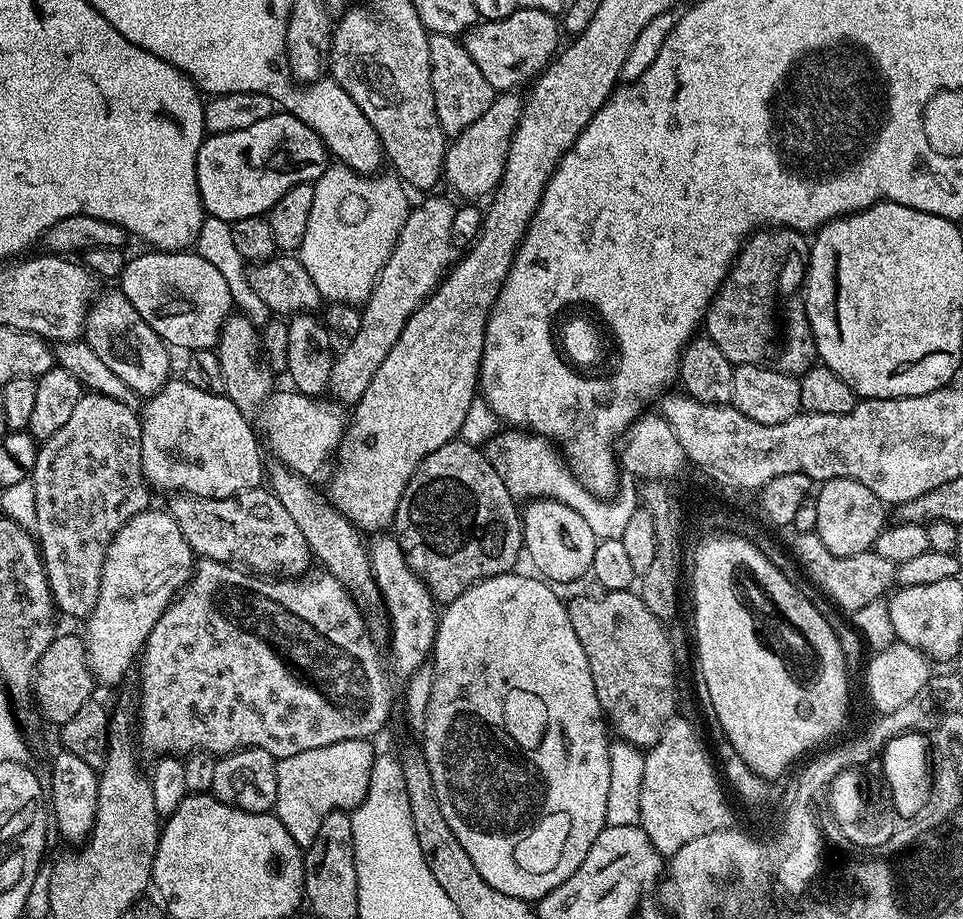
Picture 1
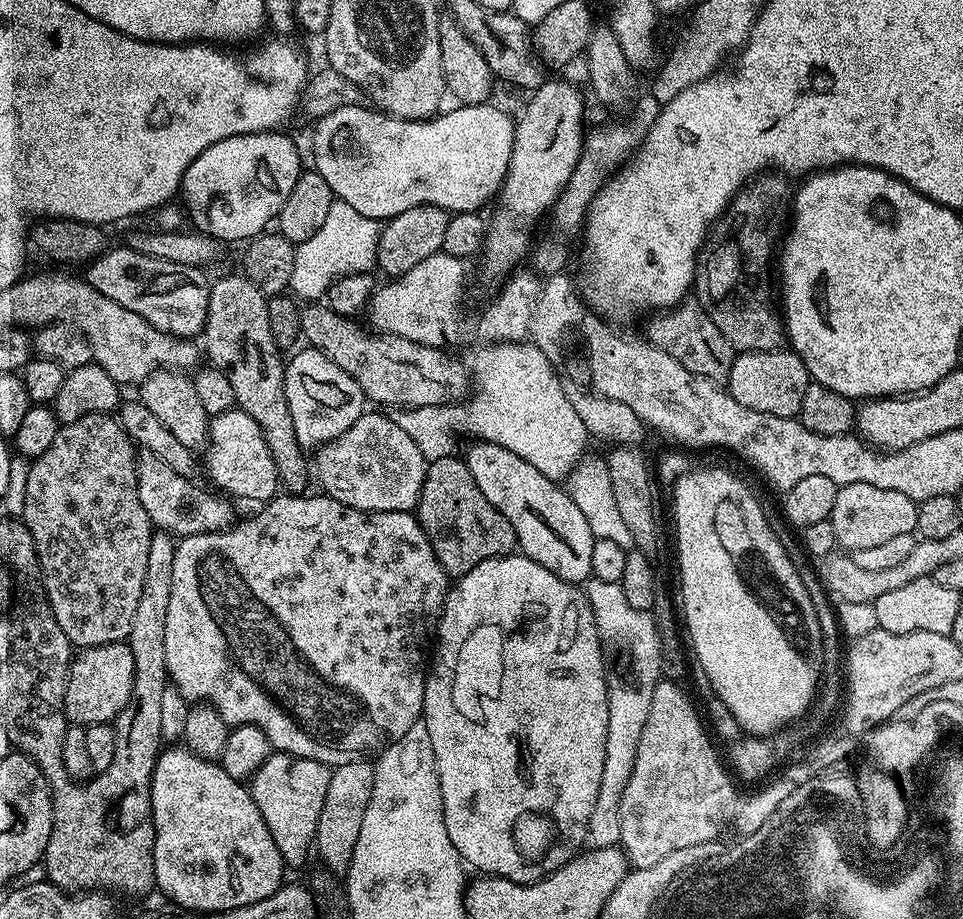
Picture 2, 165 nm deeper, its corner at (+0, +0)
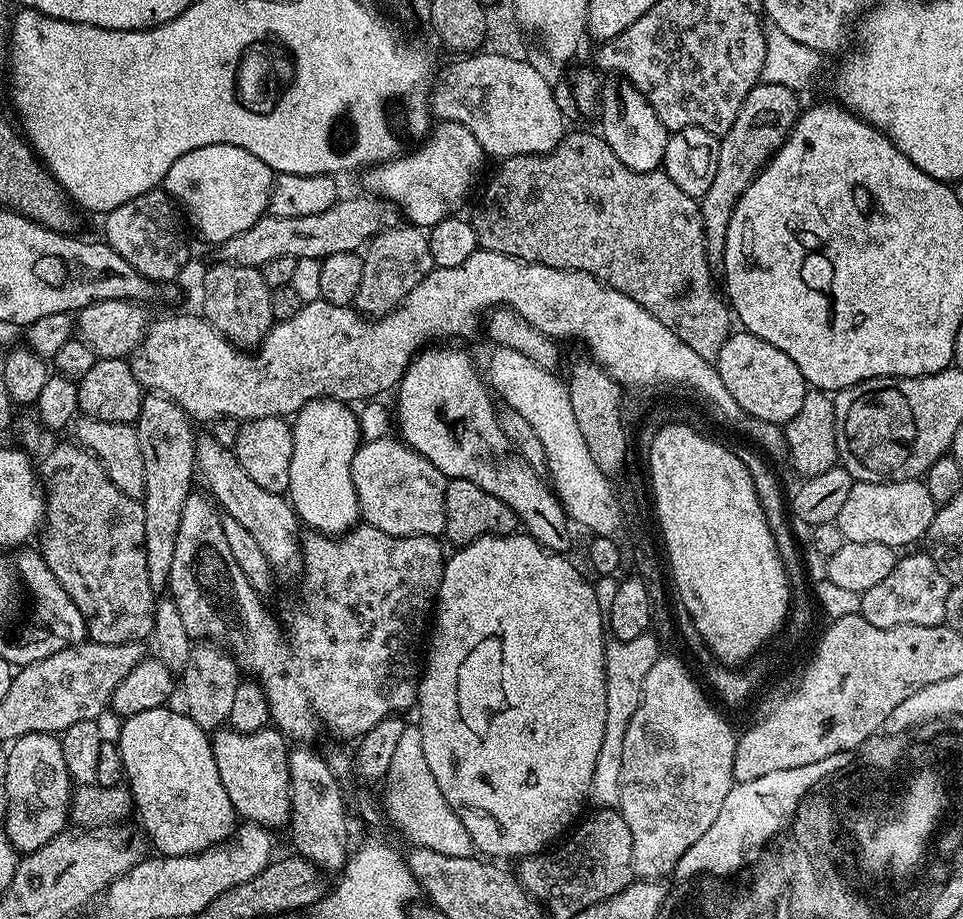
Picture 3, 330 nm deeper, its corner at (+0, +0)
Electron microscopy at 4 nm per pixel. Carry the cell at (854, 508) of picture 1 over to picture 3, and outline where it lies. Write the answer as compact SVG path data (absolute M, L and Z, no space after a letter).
M920 480L885 484L856 482L835 523L847 542L878 542L882 546L904 550L907 544L929 535L937 507L926 484Z

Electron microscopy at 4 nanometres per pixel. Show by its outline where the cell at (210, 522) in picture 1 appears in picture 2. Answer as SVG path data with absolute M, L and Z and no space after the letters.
M141 451L137 455L136 481L138 502L142 502L142 510L146 510L159 531L167 532L173 538L223 532L233 523L231 499L215 491L207 492L206 489L199 488L199 483L182 478L182 474L177 474L171 466L166 466L166 462L162 462L162 458L155 454Z

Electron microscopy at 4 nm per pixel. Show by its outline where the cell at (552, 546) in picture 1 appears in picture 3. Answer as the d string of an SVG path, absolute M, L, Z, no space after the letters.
M440 346L425 347L412 357L395 389L394 420L398 425L399 439L422 458L434 462L434 466L438 466L438 470L442 470L442 474L449 480L469 480L482 486L486 494L494 494L494 498L506 502L506 506L514 510L523 531L533 536L542 547L550 552L567 553L569 551L567 548L572 544L572 531L574 531L568 513L560 505L560 499L550 487L549 481L541 473L536 472L534 466L530 466L530 462L526 462L526 458L522 458L522 454L514 450L510 438L502 434L502 426L496 417L498 408L497 405L492 405L494 396L481 369L479 372L471 354L463 352L460 348L436 347Z

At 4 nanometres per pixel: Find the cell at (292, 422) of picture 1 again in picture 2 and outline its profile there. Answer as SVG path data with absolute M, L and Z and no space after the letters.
M366 410L346 430L346 434L339 436L337 440L332 440L319 449L314 456L314 472L320 475L320 484L323 491L330 498L342 502L351 508L357 508L363 512L412 512L420 500L422 486L426 478L426 470L429 461L425 460L422 450L418 450L418 445L410 439L410 434L402 430L392 420L391 415L385 414L380 410Z

